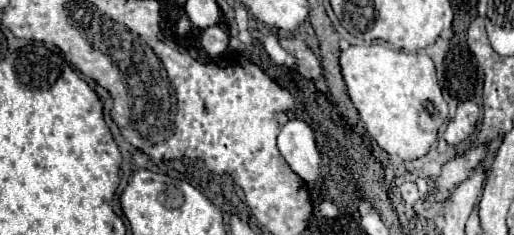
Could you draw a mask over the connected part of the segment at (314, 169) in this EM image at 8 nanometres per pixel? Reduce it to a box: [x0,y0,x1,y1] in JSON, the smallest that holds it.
[277,118,321,184]

